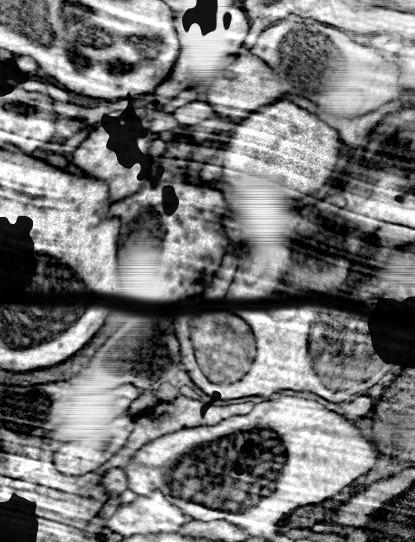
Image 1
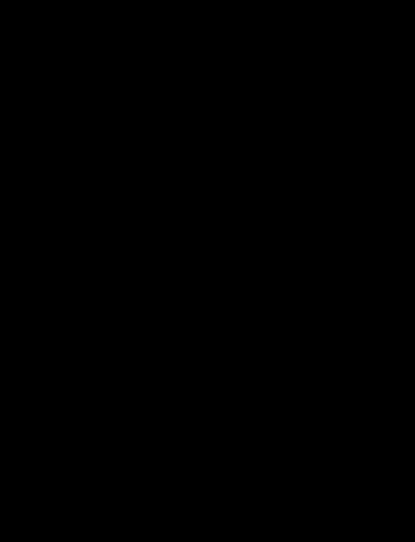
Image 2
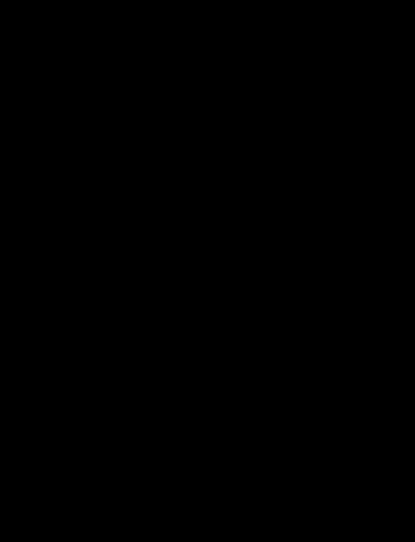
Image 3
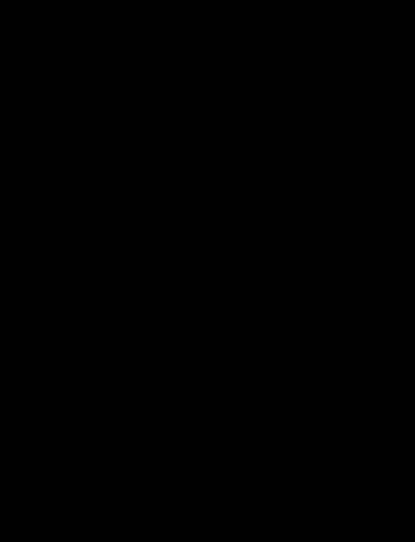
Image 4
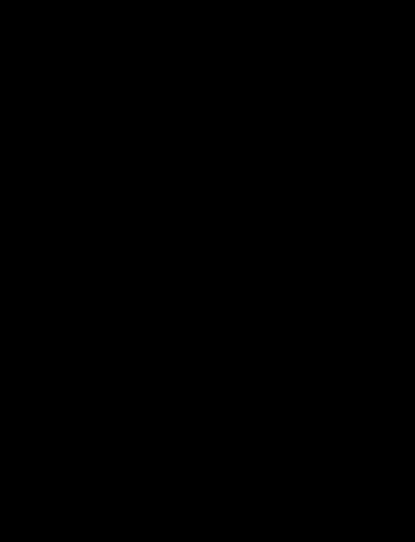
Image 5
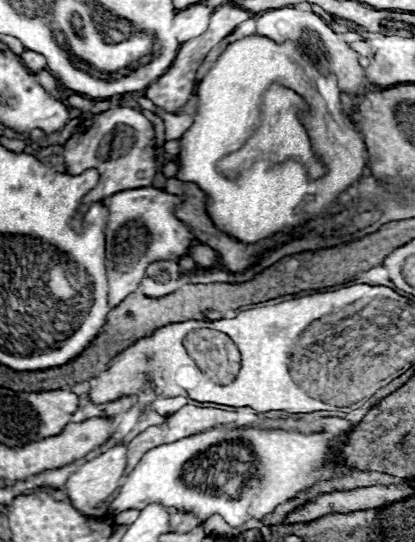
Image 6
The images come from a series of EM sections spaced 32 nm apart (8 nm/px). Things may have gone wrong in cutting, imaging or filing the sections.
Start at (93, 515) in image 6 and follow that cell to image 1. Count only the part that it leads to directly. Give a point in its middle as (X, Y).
(86, 455)

